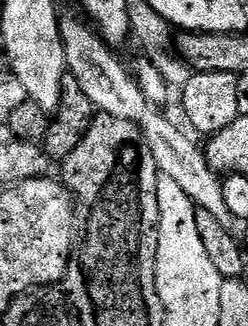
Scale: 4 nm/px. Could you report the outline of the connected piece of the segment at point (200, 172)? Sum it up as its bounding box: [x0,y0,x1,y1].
[61,16,229,222]

